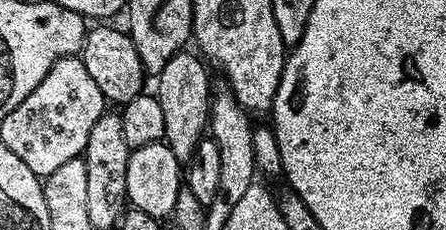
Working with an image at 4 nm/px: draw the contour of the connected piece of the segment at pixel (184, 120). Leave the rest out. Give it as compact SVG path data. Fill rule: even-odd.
M183 49L175 53L172 61L168 61L168 65L164 65L164 69L156 77L156 97L160 101L160 110L164 113L164 142L168 149L172 149L172 153L176 153L179 163L183 165L189 164L190 158L196 153L196 145L207 134L212 94L211 72L207 64L191 51Z

